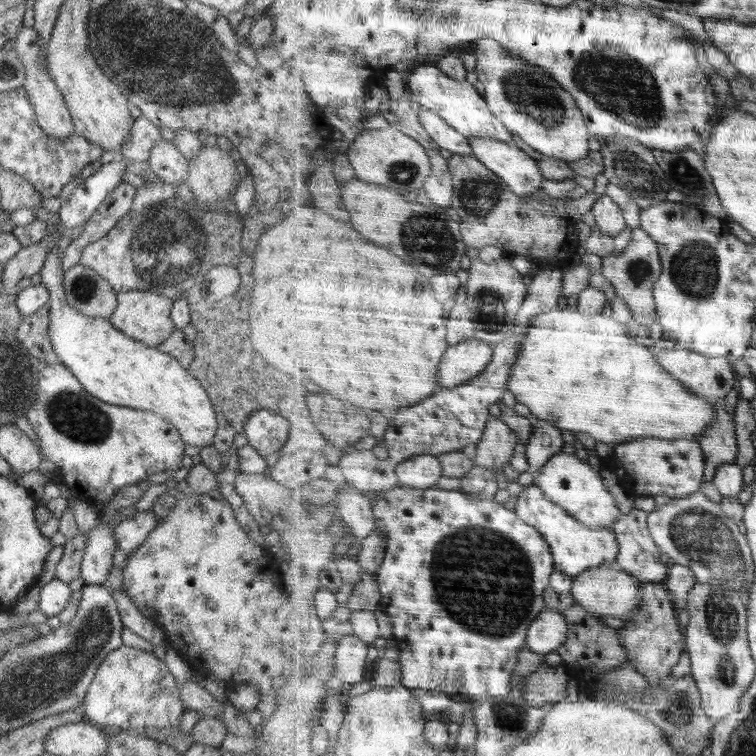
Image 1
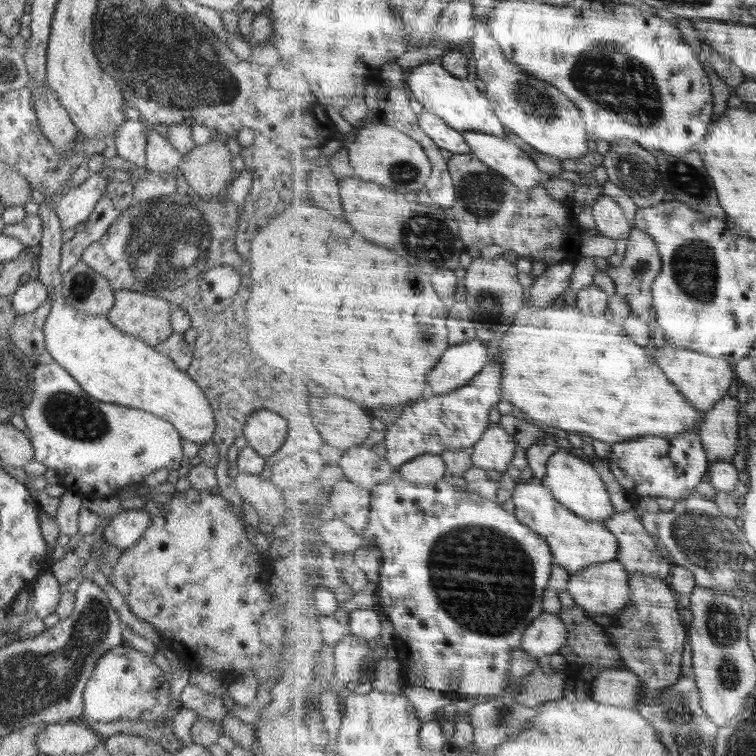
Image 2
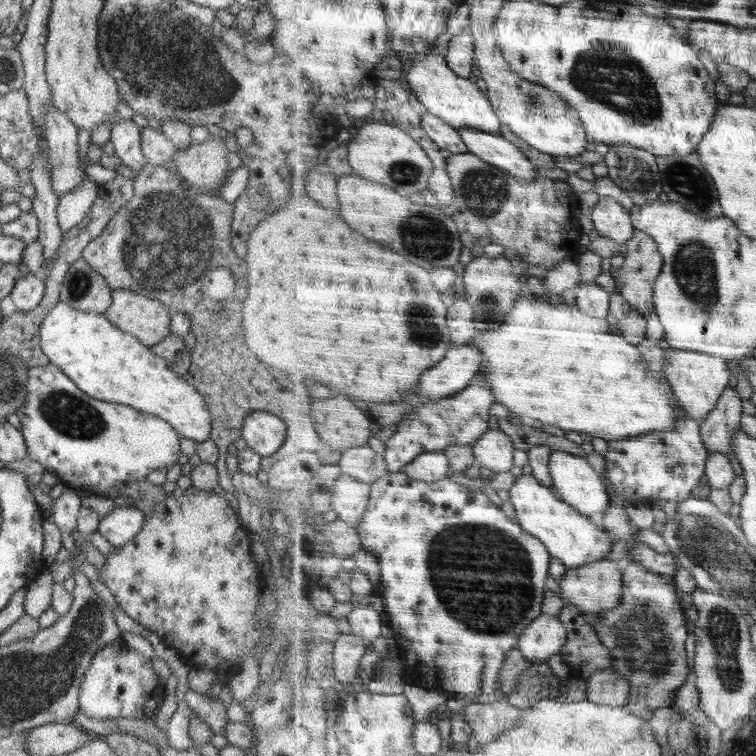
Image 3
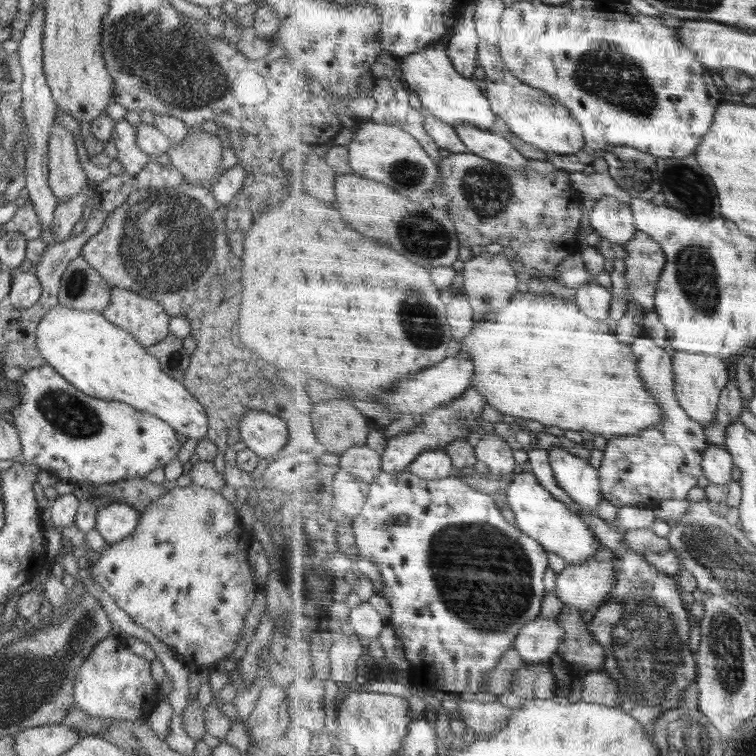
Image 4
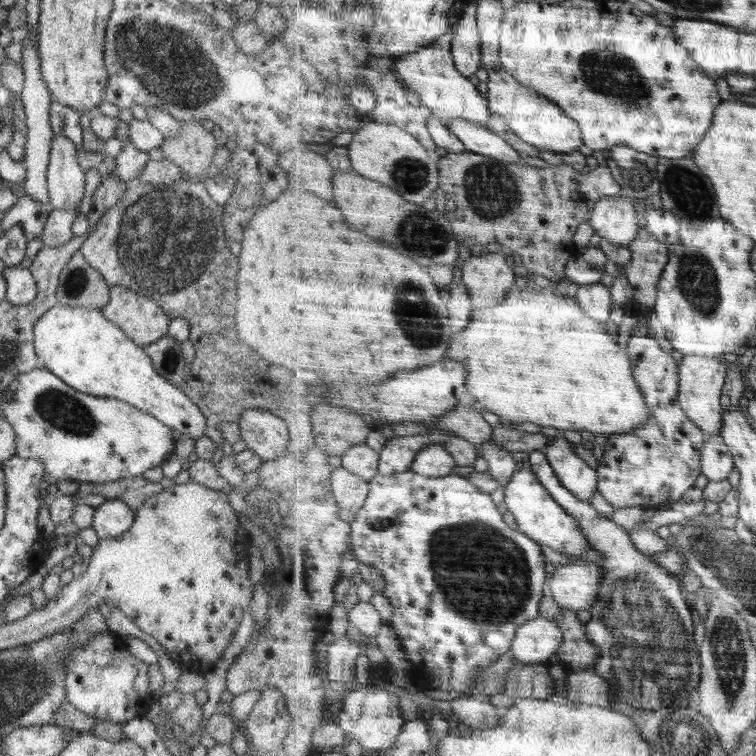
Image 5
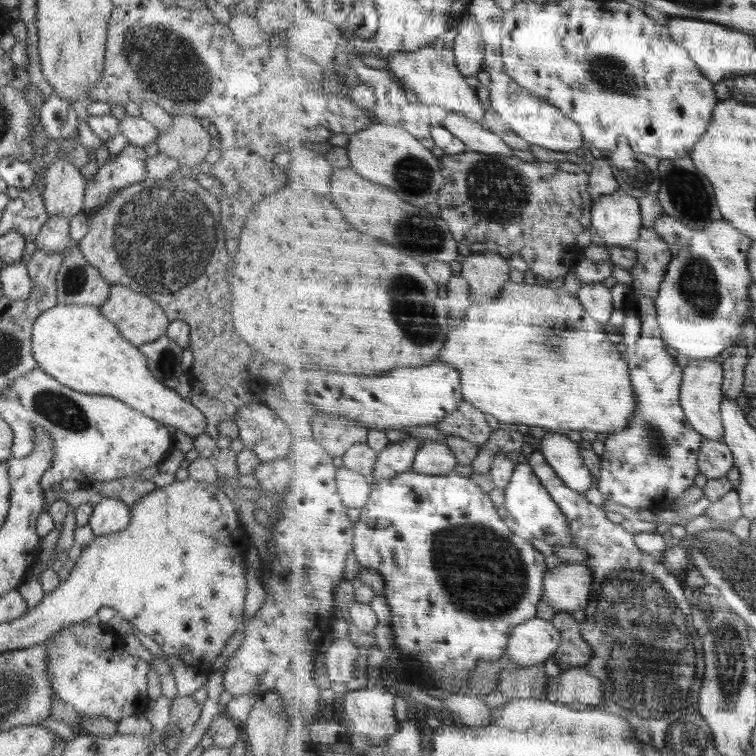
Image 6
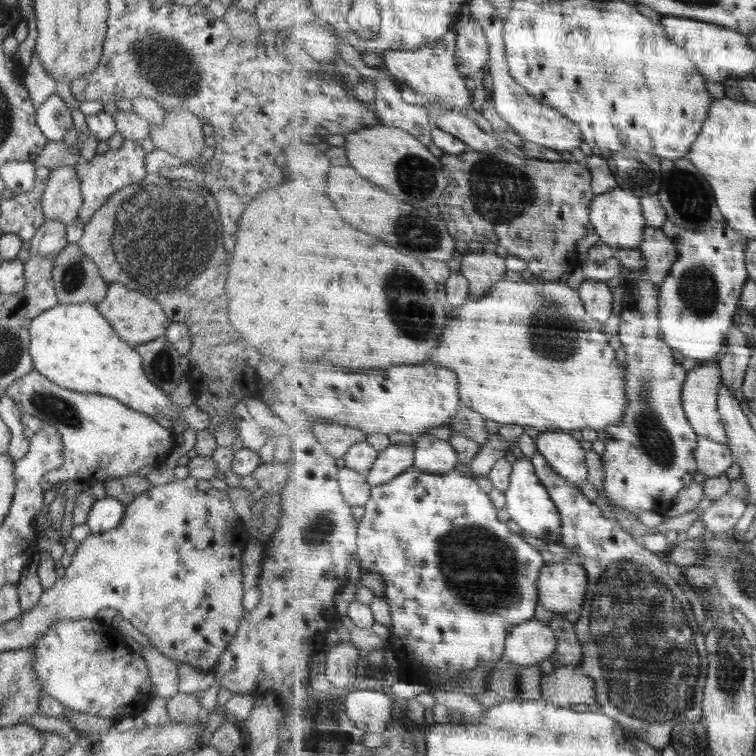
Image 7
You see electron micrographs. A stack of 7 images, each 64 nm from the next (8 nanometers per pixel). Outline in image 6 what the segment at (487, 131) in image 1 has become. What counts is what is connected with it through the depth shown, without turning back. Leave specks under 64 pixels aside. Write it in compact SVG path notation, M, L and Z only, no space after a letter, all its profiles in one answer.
M453 29L446 35L442 35L436 43L418 52L396 52L388 56L390 70L398 79L404 82L407 89L414 90L417 101L428 105L430 108L430 120L432 124L440 124L447 118L448 114L466 114L466 116L488 126L488 116L492 114L491 109L484 108L476 88L474 89L462 74L457 63L455 46L459 30Z

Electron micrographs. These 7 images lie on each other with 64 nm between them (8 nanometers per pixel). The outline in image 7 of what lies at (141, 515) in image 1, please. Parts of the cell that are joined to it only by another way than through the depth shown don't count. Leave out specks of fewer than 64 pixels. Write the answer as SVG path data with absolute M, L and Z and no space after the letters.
M111 497L95 499L86 524L92 533L106 532L110 528L118 528L118 524L124 520L124 514L125 506L120 501Z

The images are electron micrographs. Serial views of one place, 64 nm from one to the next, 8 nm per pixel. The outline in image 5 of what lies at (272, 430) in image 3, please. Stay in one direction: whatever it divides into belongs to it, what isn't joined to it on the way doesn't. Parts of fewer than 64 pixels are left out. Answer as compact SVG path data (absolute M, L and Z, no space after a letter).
M248 408L239 419L240 435L246 448L262 460L281 462L282 451L289 443L288 420L276 416L264 408Z

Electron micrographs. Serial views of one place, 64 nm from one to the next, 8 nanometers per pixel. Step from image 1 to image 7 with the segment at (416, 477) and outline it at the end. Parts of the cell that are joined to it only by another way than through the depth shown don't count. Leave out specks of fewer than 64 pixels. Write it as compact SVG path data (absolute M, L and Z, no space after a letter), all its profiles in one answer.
M422 435L416 438L414 446L417 448L416 468L431 473L446 473L456 470L461 463L458 451L450 441Z

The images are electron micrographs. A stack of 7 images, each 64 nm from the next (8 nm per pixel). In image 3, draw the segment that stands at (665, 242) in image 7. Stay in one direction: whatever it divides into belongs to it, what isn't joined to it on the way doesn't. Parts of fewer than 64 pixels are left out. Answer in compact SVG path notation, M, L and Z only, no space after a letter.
M637 229L636 235L625 245L628 258L624 267L613 267L610 272L616 280L617 291L628 300L628 304L633 306L634 310L642 313L646 318L650 318L652 313L656 313L657 306L655 303L656 283L662 271L665 270L665 256L657 240L649 232Z

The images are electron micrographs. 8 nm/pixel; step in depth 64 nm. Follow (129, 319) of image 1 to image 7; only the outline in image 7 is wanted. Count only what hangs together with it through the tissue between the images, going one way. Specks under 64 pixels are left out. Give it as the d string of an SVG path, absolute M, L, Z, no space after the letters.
M122 283L109 284L106 296L102 302L97 304L97 309L110 322L116 335L133 346L165 336L166 329L171 323L159 302L141 292L126 288Z

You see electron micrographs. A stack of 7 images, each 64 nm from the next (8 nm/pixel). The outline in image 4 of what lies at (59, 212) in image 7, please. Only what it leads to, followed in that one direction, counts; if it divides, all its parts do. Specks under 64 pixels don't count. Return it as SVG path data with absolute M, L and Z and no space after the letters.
M56 120L50 129L48 150L48 184L60 203L82 192L87 184L86 174L78 158L76 139L72 131L66 131L66 127Z

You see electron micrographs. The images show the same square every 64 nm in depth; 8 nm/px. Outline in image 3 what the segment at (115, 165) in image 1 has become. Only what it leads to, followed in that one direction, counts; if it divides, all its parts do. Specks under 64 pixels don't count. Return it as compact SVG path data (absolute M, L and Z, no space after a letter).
M84 178L73 191L60 195L57 206L57 217L60 230L66 234L87 216L98 194L98 183Z

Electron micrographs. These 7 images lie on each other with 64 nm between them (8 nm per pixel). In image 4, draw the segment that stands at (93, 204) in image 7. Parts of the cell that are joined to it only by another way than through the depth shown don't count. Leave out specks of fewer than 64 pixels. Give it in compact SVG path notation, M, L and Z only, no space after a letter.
M125 119L115 122L110 138L120 148L117 160L124 165L126 175L135 177L146 164L149 164L150 157L136 145L135 126L130 122Z

